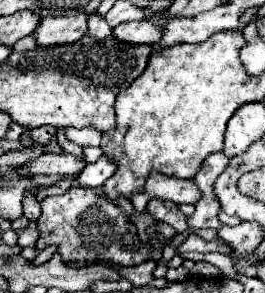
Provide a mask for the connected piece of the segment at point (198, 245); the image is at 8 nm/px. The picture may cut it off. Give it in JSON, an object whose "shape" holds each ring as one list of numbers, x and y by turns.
{"shape":[[190,233,188,239,176,247,176,253,210,253,210,251,220,251,224,255,230,255,230,245,222,241,204,241,196,233]]}

